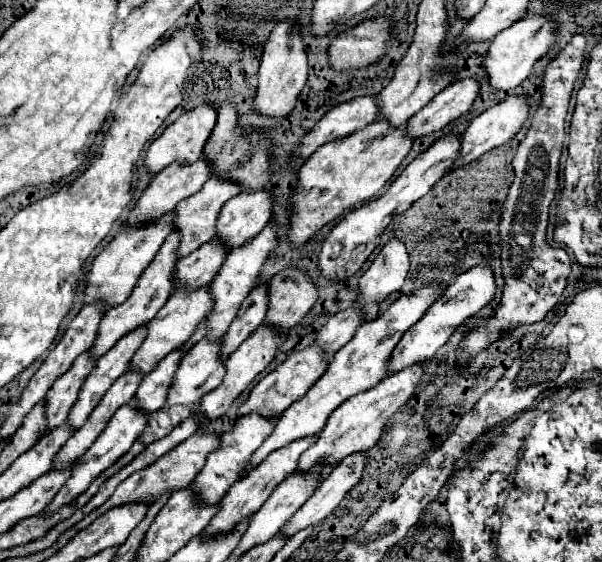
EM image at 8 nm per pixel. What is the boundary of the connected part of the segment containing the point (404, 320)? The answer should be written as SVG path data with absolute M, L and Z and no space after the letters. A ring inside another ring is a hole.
M428 285L426 289L420 289L416 295L408 295L408 297L404 295L398 301L394 301L376 321L362 323L358 327L358 333L338 353L334 353L334 357L328 363L326 373L310 387L310 391L278 417L274 431L270 433L270 437L266 437L266 441L250 457L246 471L260 465L272 451L282 449L296 439L320 433L324 429L326 419L330 417L330 413L336 407L340 407L346 399L350 399L362 391L368 391L370 387L380 383L386 377L386 365L390 361L392 349L398 345L402 335L426 313L430 303L434 303L442 295L442 291L444 289L438 285Z

